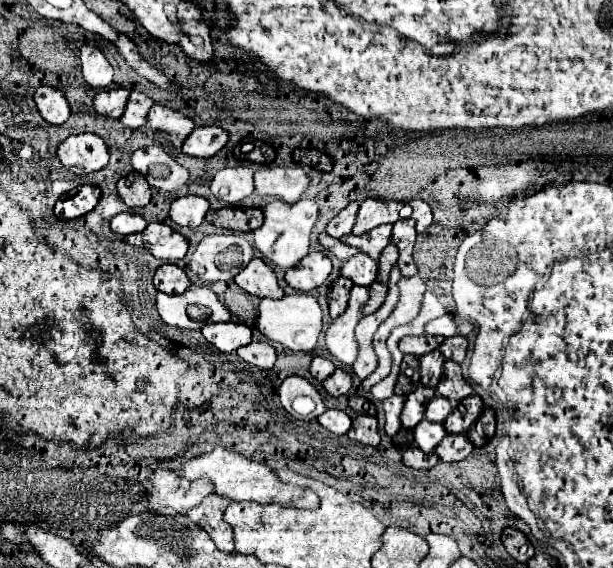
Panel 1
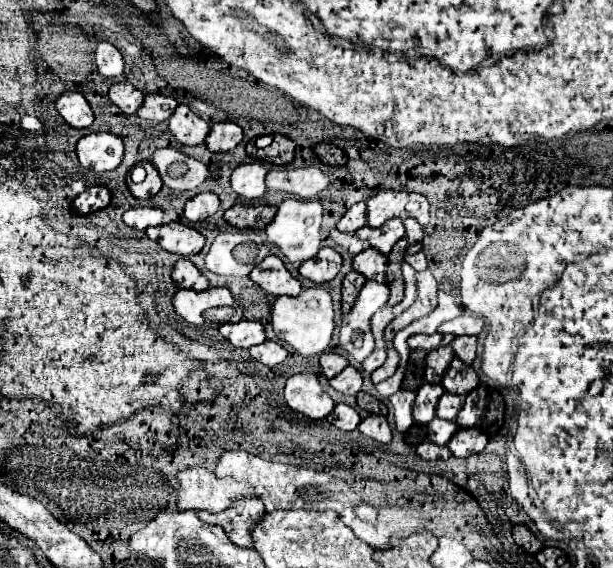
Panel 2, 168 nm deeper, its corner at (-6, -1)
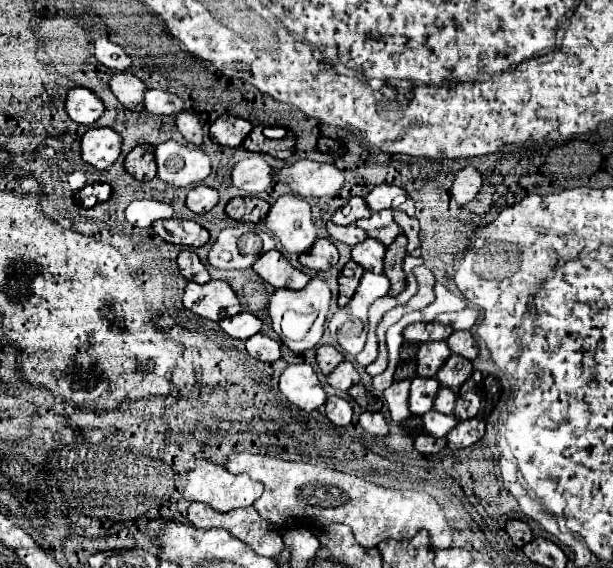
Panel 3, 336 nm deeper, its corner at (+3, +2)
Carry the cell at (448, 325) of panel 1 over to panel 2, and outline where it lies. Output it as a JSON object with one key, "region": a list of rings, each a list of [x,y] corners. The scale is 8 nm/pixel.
{"region":[[[459,316],[455,320],[449,320],[449,322],[441,324],[437,332],[449,332],[449,334],[455,334],[455,336],[461,336],[461,334],[479,334],[483,330],[483,326],[485,326],[483,318],[477,318],[477,316]]]}

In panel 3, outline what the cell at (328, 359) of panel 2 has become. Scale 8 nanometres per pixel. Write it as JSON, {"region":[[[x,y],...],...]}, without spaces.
{"region":[[[318,347],[316,349],[316,363],[324,375],[330,375],[336,365],[344,361],[344,355],[336,347]]]}

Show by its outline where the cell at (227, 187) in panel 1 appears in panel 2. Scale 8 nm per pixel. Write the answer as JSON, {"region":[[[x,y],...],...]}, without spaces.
{"region":[[[261,162],[241,164],[231,174],[231,188],[247,200],[257,200],[267,192],[267,186],[265,186],[267,172],[269,172],[267,166]]]}

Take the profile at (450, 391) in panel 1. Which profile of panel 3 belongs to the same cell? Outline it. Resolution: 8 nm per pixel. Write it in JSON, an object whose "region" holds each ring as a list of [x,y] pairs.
{"region":[[[450,355],[448,361],[442,365],[442,369],[438,371],[436,379],[440,381],[440,385],[450,387],[450,389],[458,389],[468,377],[472,375],[472,363],[460,355]]]}

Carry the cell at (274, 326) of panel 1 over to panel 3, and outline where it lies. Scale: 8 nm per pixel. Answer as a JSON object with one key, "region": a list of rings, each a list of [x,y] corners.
{"region":[[[312,279],[304,289],[292,291],[292,289],[276,289],[270,297],[270,321],[272,329],[280,335],[284,345],[292,349],[294,353],[304,353],[318,347],[318,341],[324,333],[324,323],[328,317],[328,305],[330,305],[330,289],[324,281]]]}

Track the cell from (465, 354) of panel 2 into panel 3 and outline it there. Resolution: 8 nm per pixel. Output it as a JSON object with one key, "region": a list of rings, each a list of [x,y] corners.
{"region":[[[454,331],[448,339],[446,339],[448,347],[452,353],[460,355],[460,357],[466,357],[470,361],[476,359],[478,355],[478,347],[474,343],[474,337],[470,335],[470,331]]]}

